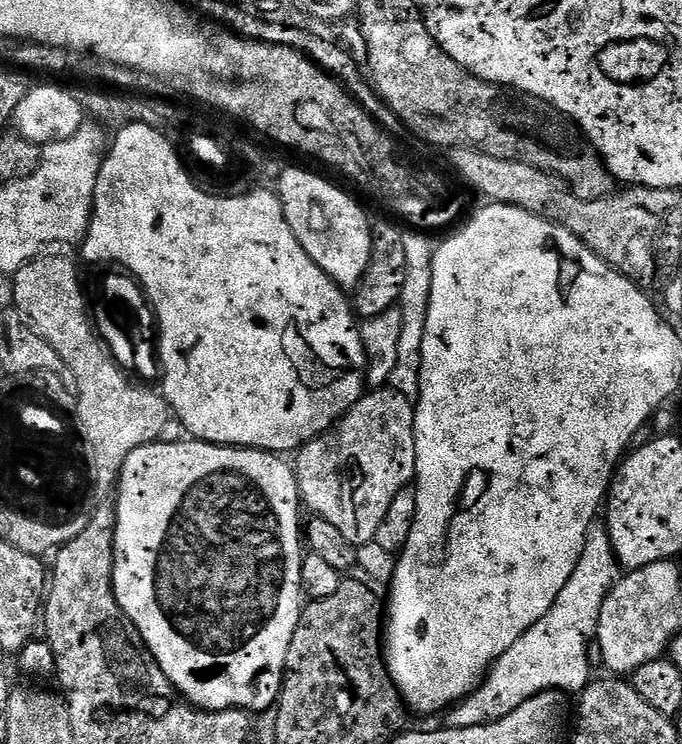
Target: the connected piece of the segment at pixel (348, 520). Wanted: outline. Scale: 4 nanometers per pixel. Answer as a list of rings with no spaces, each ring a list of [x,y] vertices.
[[[390,386],[365,391],[353,408],[328,431],[315,436],[294,456],[294,471],[300,487],[300,499],[309,513],[326,518],[357,546],[373,543],[380,536],[382,518],[390,510],[390,504],[403,488],[409,487],[416,478],[416,447],[414,446],[413,401],[398,394]]]

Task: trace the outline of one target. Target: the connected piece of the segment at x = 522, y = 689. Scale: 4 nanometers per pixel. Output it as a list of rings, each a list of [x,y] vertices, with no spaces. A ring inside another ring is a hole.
[[[600,522],[592,524],[582,558],[578,558],[578,566],[574,566],[570,582],[562,586],[562,594],[558,594],[554,606],[550,606],[546,615],[534,622],[534,626],[530,626],[530,630],[526,630],[526,634],[522,634],[522,638],[518,638],[518,642],[514,642],[514,646],[496,660],[476,691],[447,709],[447,727],[469,728],[498,722],[506,718],[506,714],[518,710],[522,702],[543,692],[583,692],[593,675],[588,665],[588,643],[593,643],[602,606],[621,572],[607,527]]]

